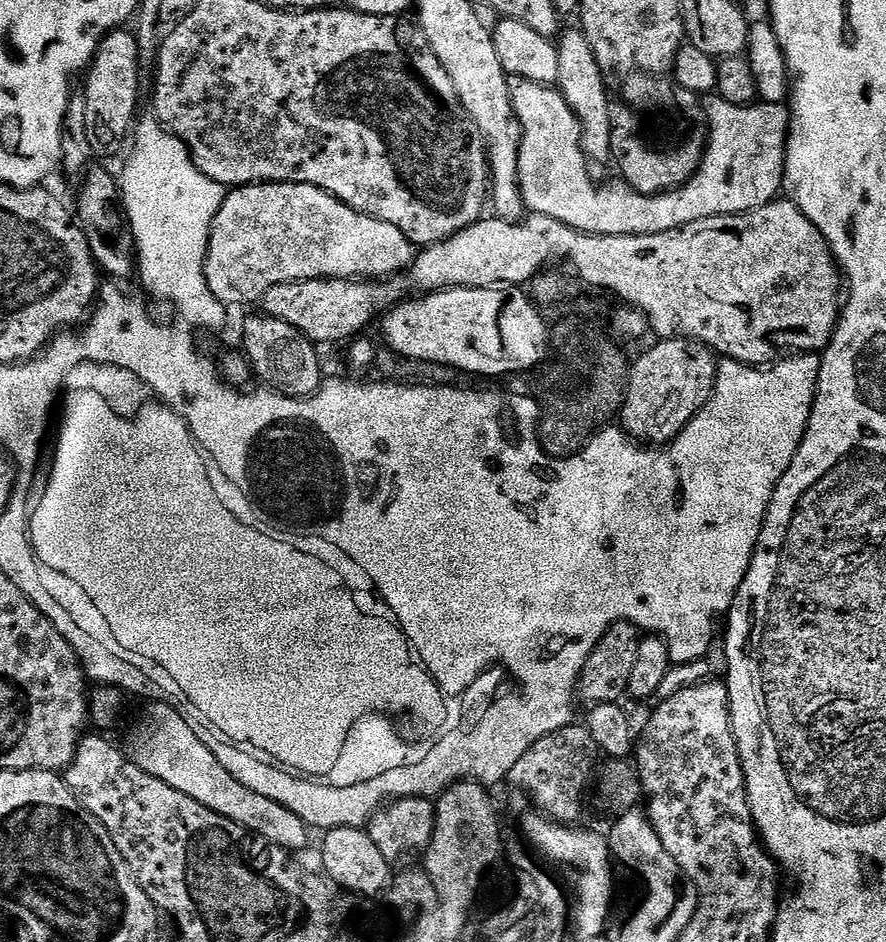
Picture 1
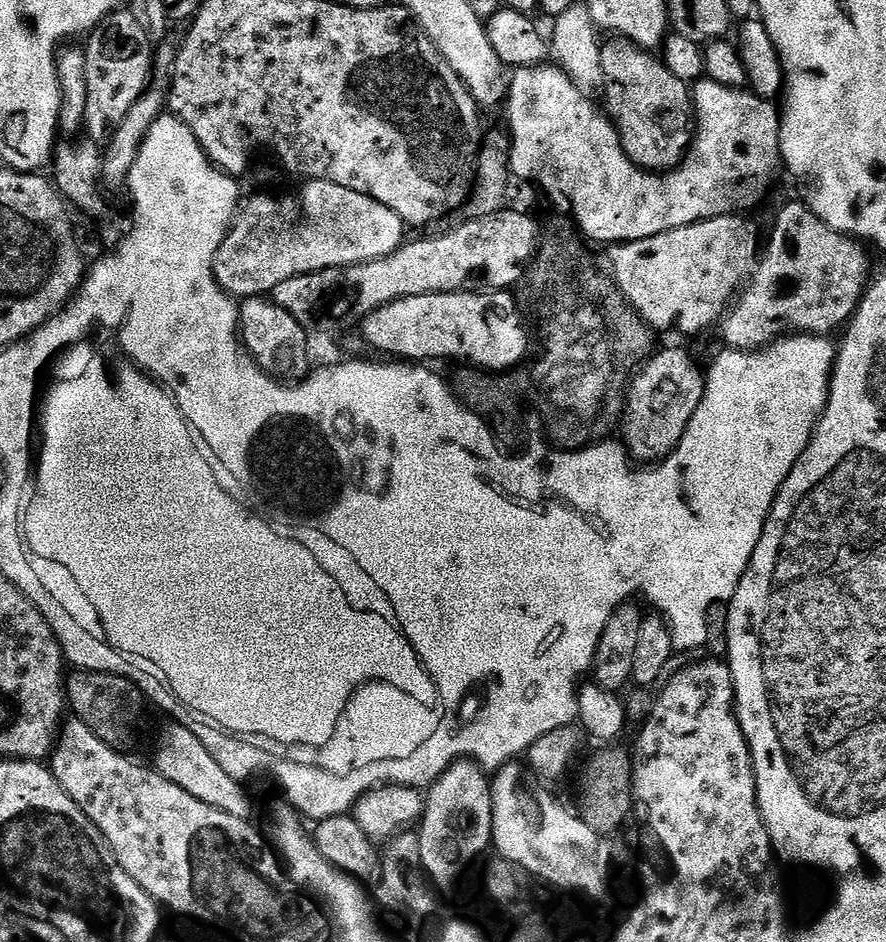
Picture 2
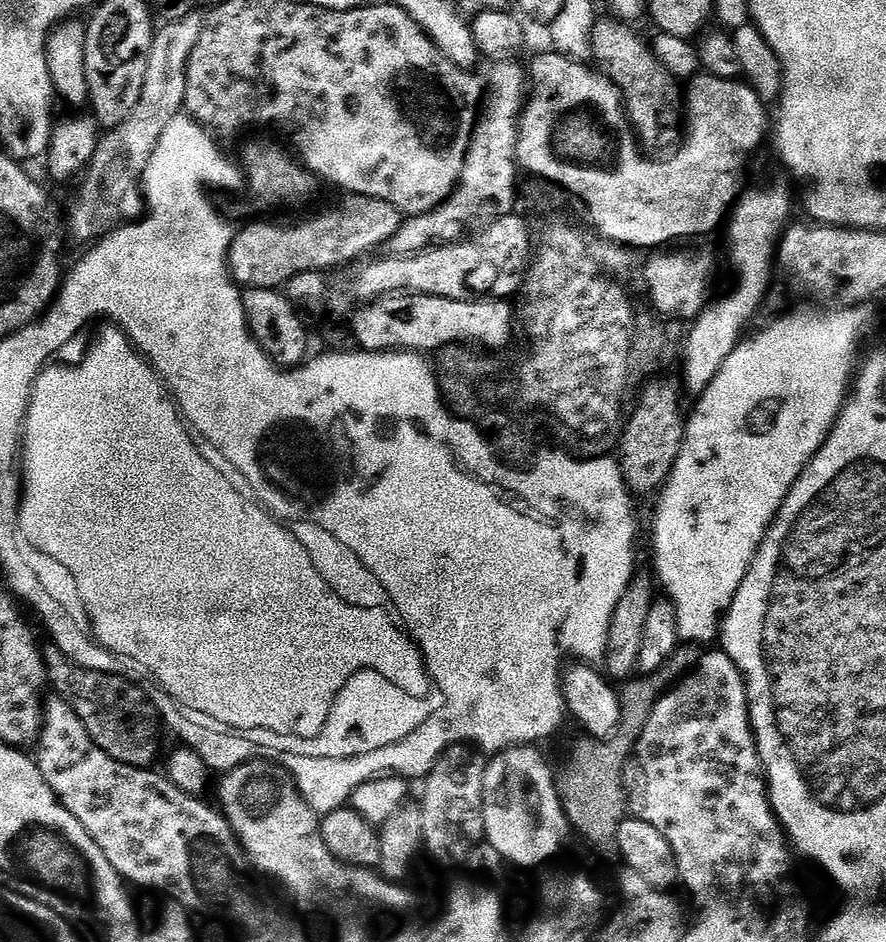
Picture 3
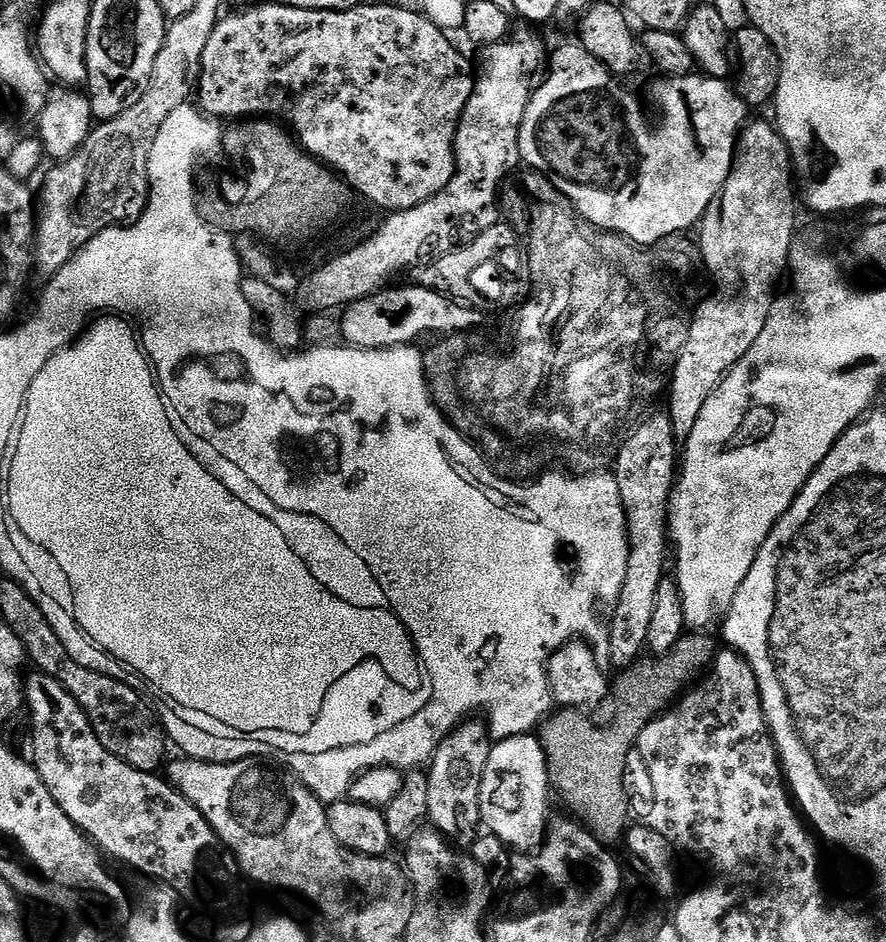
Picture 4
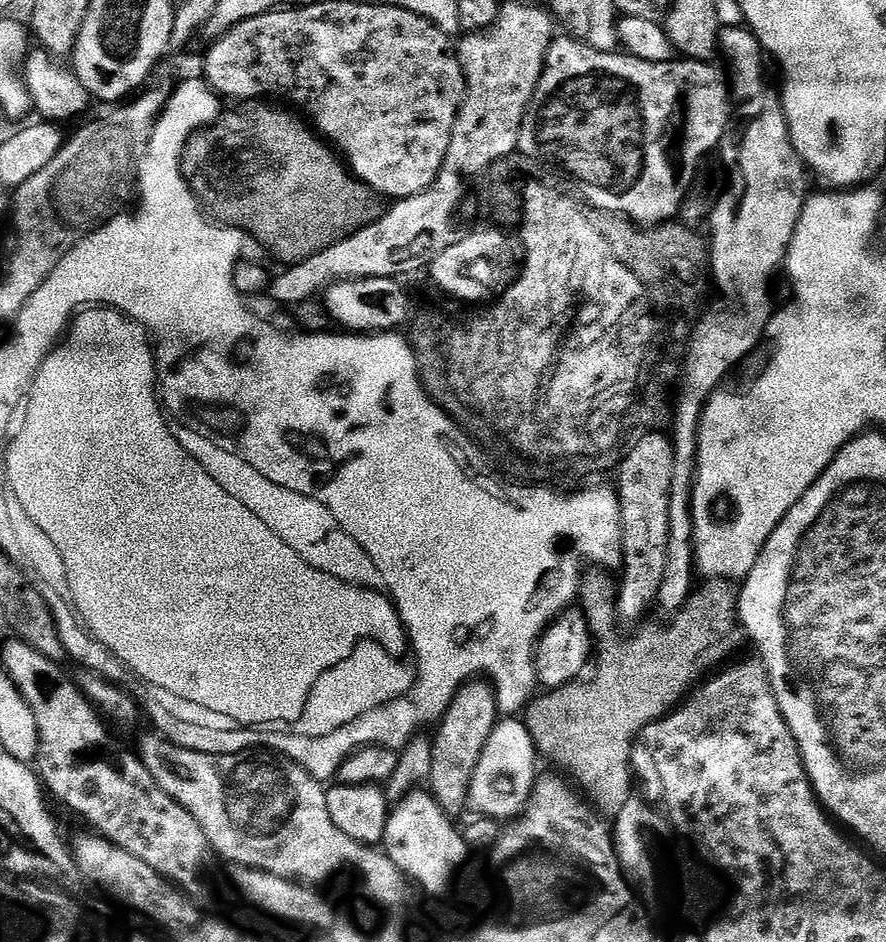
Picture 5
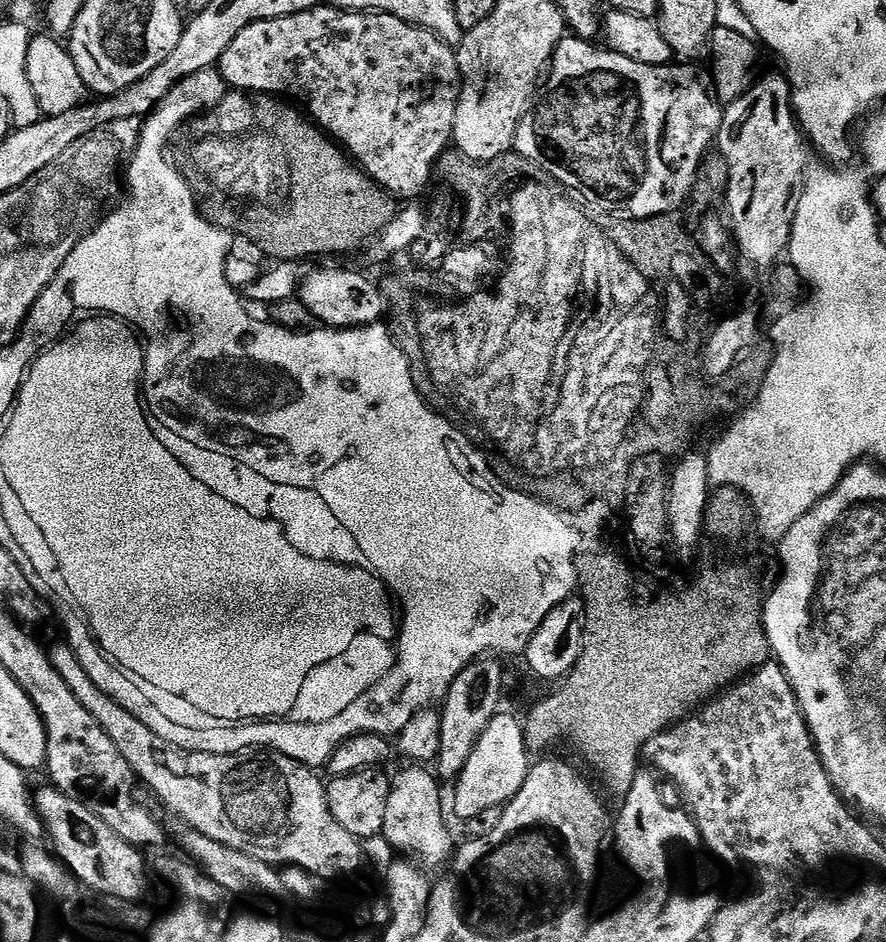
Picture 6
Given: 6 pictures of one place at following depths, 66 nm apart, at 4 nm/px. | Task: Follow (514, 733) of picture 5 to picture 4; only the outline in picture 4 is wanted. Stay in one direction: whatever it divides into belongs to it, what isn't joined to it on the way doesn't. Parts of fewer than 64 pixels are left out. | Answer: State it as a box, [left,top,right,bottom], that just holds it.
[480,735,554,854]

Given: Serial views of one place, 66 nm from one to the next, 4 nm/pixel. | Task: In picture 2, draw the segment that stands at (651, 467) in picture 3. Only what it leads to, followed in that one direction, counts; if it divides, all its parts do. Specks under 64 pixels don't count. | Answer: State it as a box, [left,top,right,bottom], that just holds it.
[622,348,706,466]

